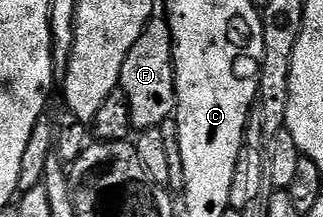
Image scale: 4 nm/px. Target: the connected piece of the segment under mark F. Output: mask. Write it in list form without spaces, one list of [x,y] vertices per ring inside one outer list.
[[[157,16],[150,20],[139,40],[135,40],[131,52],[127,52],[119,88],[127,96],[127,104],[131,104],[134,131],[156,130],[164,127],[168,118],[170,121],[174,117],[177,93],[173,67],[173,33],[164,17]]]

